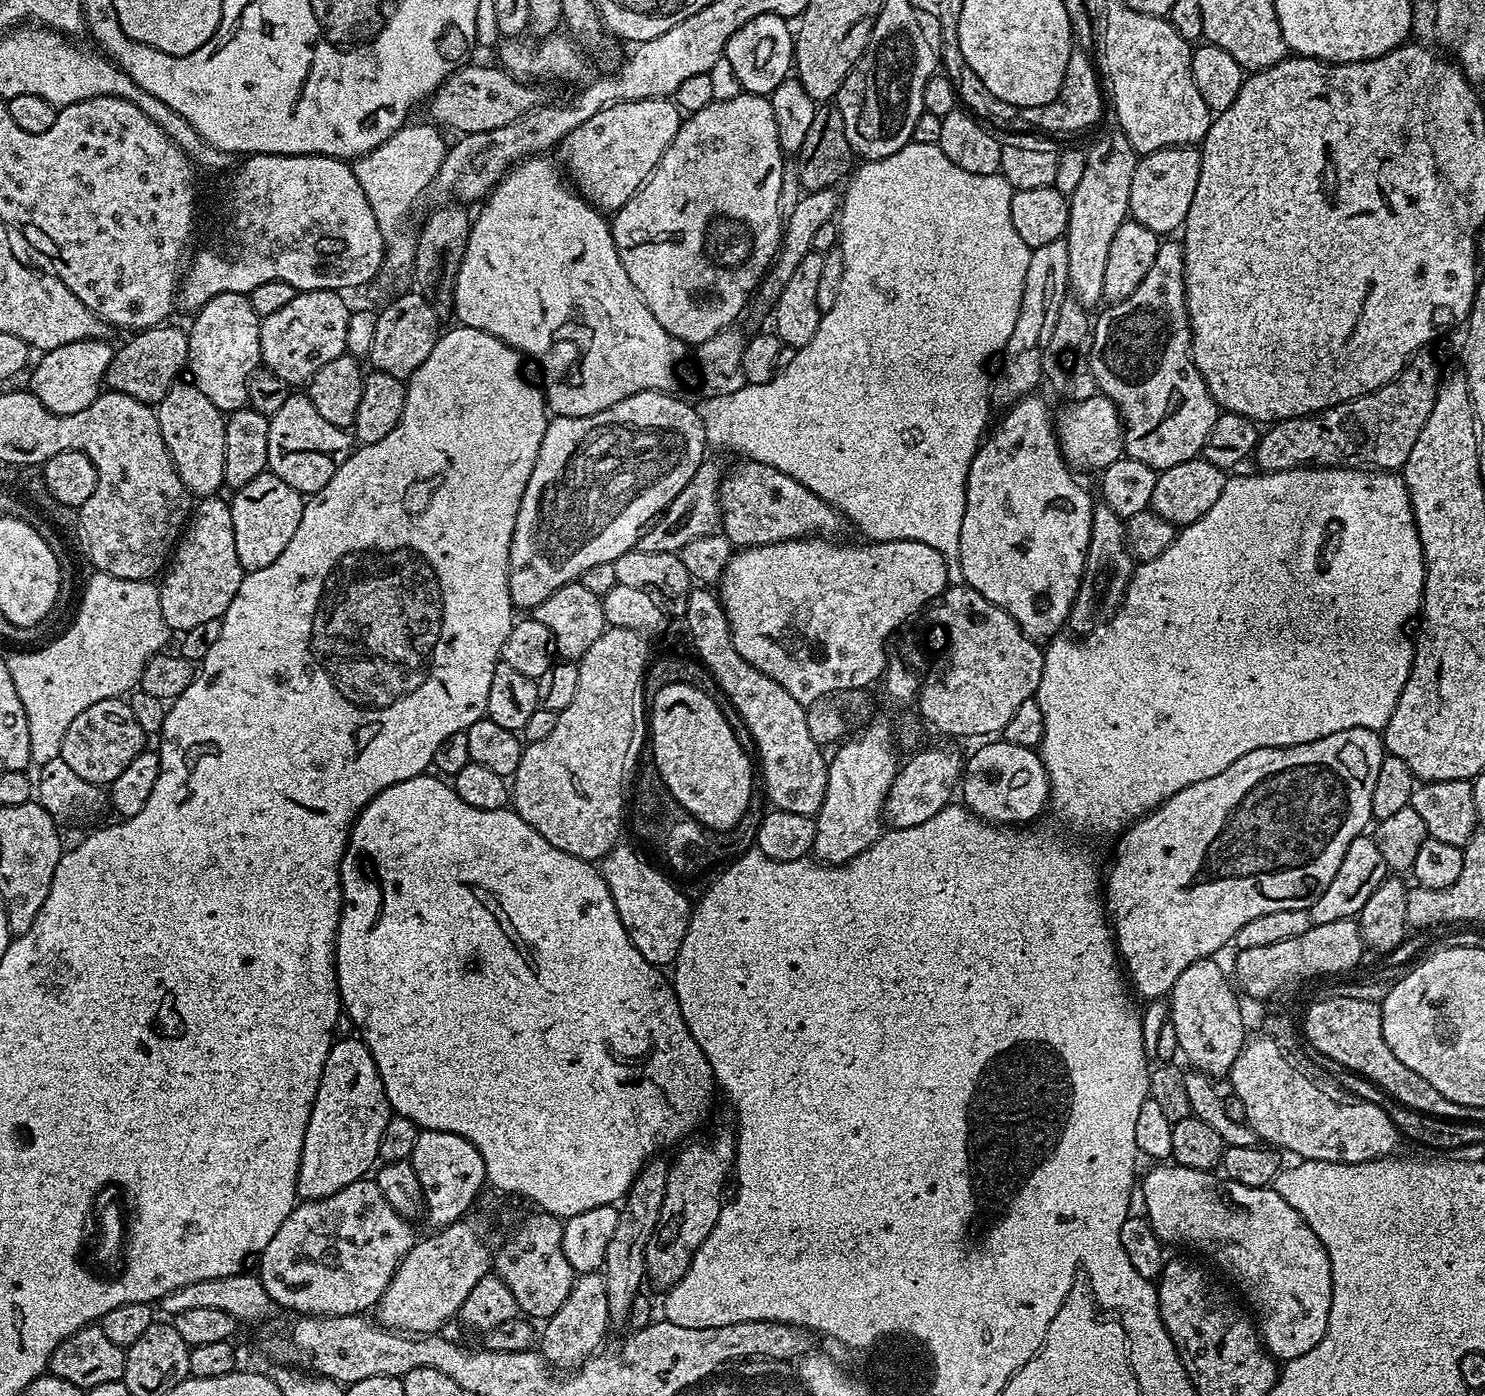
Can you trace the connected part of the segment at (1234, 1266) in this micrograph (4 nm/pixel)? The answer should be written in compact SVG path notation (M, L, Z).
M1160 1162L1144 1176L1144 1208L1146 1219L1165 1245L1185 1244L1200 1252L1209 1252L1212 1260L1240 1287L1254 1313L1254 1323L1269 1356L1280 1362L1302 1358L1306 1350L1314 1350L1326 1334L1330 1318L1332 1275L1330 1258L1314 1230L1282 1198L1275 1187L1251 1188L1235 1185L1236 1196L1224 1192L1216 1172L1199 1172L1175 1162Z

